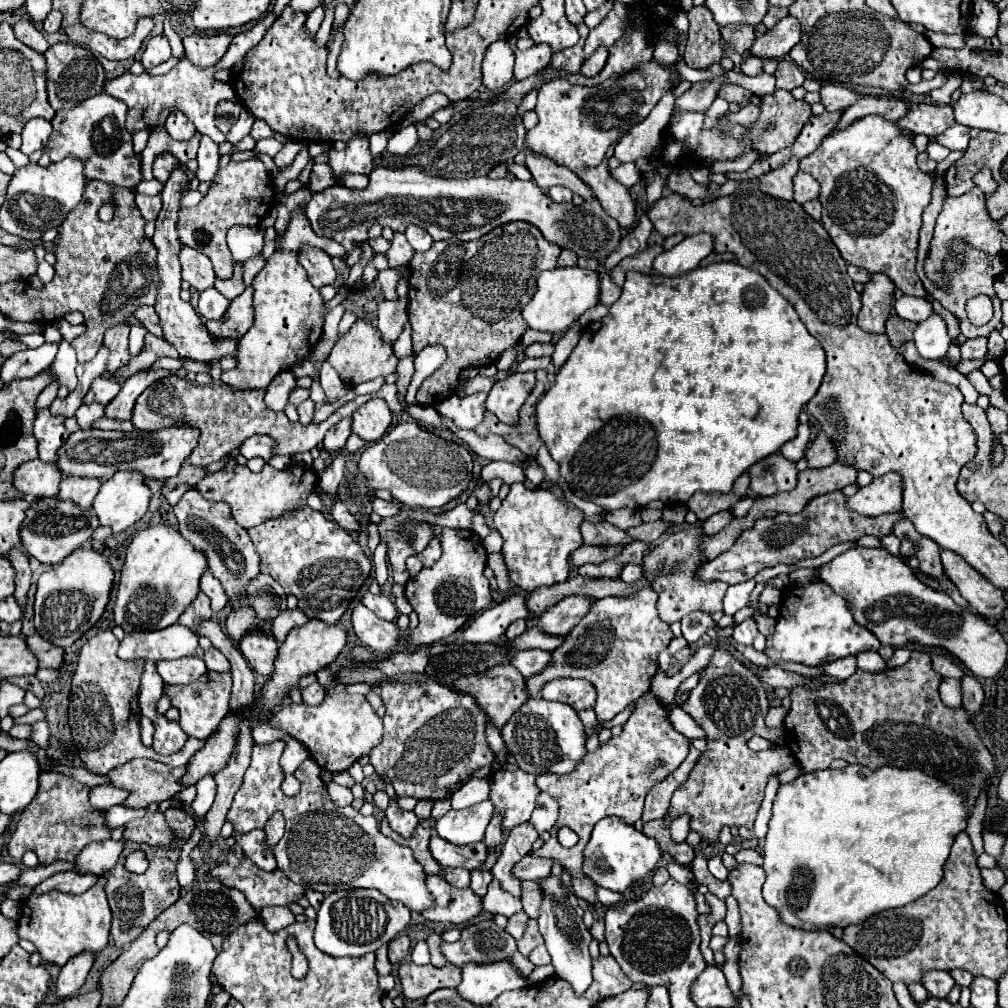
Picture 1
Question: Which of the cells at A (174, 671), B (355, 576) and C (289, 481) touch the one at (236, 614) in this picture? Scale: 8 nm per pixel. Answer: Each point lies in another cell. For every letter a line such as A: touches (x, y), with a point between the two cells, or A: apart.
A: apart
B: touches (256, 551)
C: touches (223, 502)

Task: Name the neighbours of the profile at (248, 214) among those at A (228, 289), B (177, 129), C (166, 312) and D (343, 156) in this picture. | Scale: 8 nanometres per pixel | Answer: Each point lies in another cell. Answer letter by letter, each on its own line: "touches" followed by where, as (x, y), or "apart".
A: touches (228, 278)
B: apart
C: touches (176, 228)
D: apart

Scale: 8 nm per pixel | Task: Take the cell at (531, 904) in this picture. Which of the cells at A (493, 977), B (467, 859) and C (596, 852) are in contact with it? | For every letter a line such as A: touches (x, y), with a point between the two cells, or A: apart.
A: apart
B: apart
C: apart

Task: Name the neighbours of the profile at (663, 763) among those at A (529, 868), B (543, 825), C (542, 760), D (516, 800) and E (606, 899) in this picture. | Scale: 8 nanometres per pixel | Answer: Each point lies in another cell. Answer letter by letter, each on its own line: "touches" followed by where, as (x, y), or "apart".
A: touches (541, 856)
B: touches (557, 804)
C: touches (566, 772)
D: touches (536, 784)
E: touches (595, 895)

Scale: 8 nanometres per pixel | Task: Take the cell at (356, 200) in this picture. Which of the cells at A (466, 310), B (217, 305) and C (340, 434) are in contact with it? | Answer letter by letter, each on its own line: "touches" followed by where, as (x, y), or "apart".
A: touches (500, 226)
B: apart
C: apart

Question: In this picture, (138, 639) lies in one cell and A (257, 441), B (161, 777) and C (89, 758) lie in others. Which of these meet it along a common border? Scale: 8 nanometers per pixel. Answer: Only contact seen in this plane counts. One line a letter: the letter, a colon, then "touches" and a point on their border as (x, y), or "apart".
A: apart
B: apart
C: touches (123, 659)

